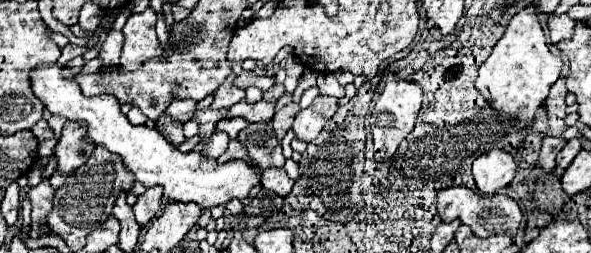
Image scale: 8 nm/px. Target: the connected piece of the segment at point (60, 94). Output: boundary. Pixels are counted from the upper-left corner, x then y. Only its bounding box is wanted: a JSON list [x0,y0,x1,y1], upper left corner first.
[33,63,261,207]

